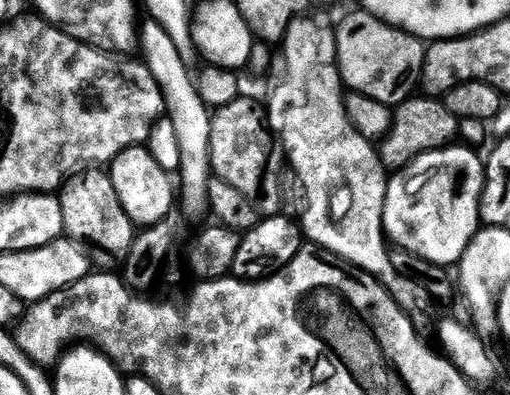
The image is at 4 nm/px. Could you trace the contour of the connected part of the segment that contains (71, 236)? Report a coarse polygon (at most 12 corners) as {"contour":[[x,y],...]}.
{"contour":[[86,168],[61,186],[64,236],[113,267],[135,224],[110,174]]}

